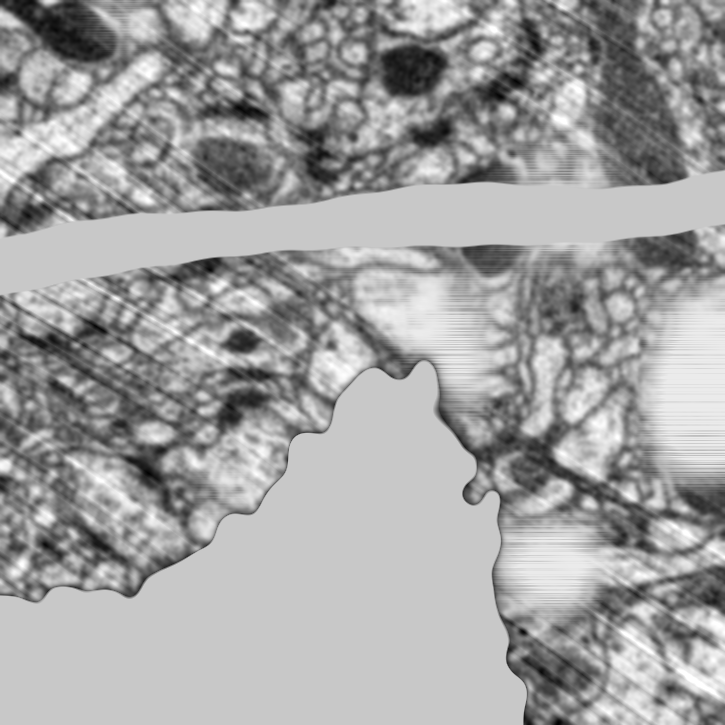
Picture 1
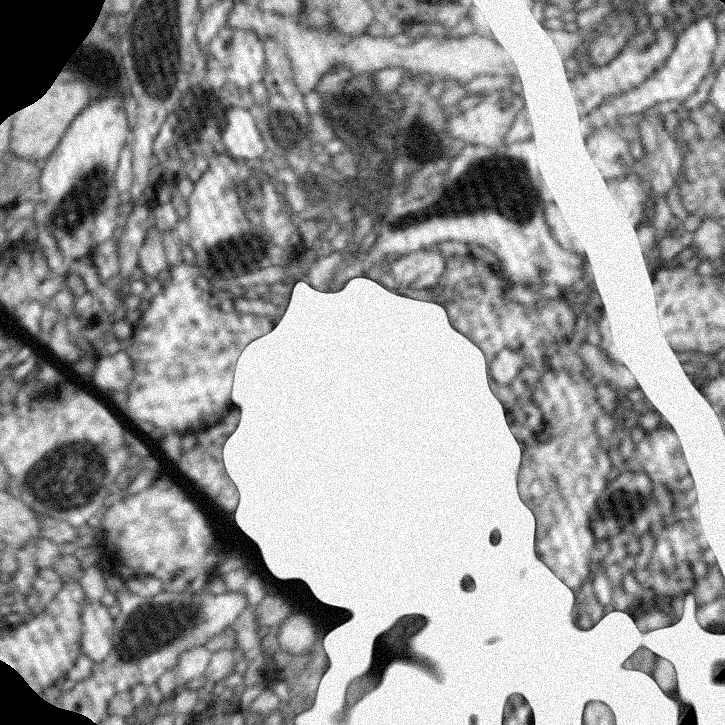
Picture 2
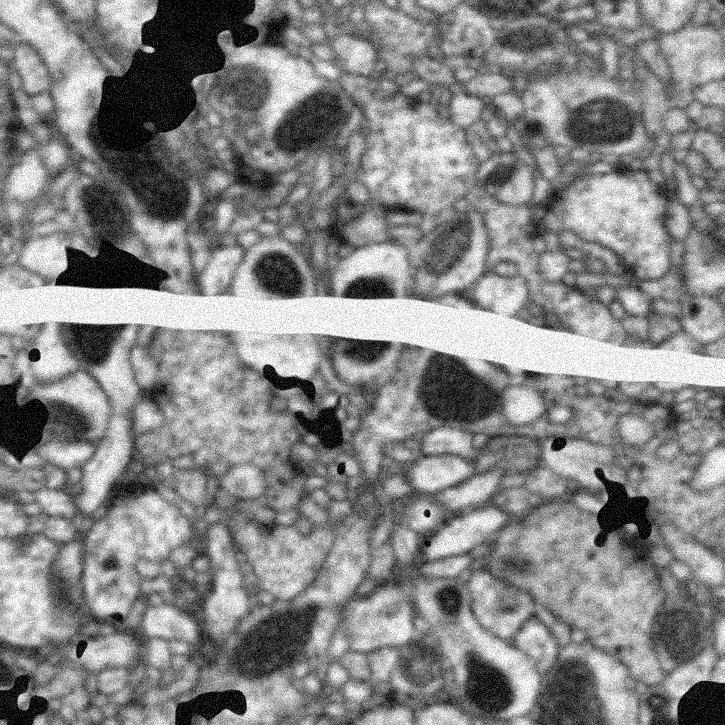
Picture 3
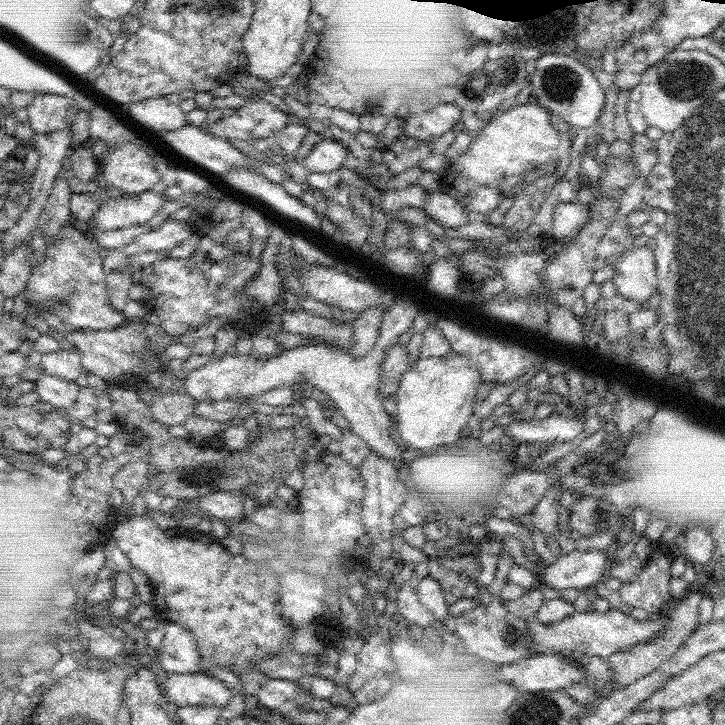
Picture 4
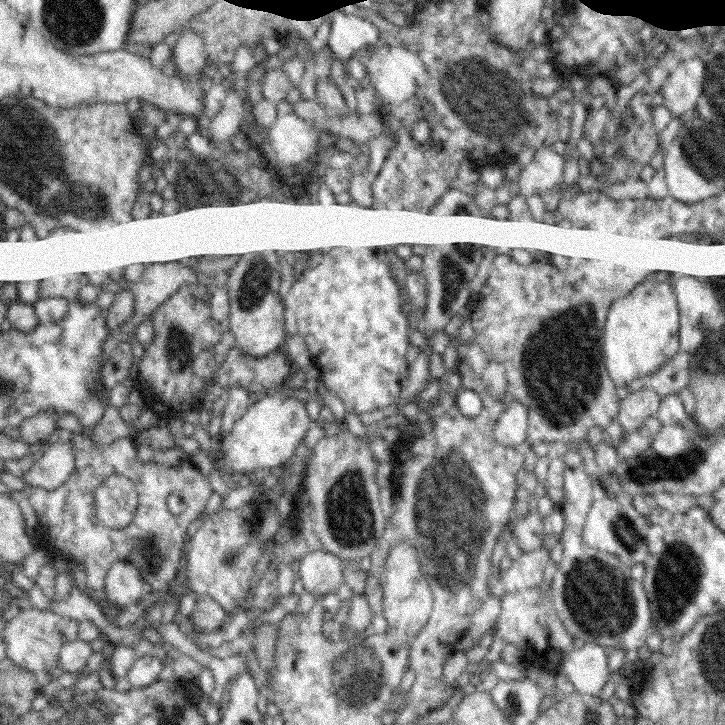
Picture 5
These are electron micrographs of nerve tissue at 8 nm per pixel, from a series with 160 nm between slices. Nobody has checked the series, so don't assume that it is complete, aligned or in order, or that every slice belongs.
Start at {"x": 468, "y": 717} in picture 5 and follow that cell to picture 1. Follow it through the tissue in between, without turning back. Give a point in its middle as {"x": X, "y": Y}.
{"x": 37, "y": 70}

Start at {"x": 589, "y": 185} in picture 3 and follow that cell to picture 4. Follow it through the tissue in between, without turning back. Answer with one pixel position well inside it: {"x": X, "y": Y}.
{"x": 186, "y": 293}

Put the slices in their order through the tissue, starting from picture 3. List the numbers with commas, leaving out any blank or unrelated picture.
3, 2, 4, 1, 5

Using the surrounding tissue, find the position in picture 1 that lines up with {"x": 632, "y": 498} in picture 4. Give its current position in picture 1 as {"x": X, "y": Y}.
{"x": 553, "y": 452}

